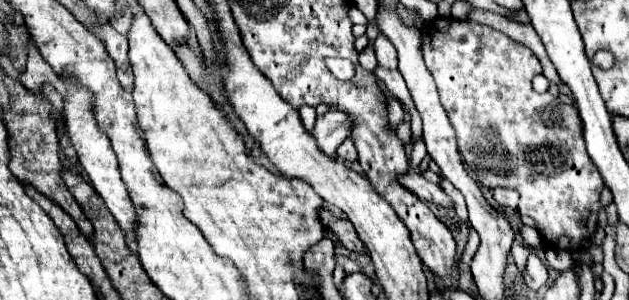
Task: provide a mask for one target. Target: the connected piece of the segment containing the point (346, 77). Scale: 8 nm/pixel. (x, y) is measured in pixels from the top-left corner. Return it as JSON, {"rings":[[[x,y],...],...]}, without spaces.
{"rings":[[[342,58],[325,59],[327,68],[341,81],[349,81],[355,73],[355,67],[351,61]]]}

